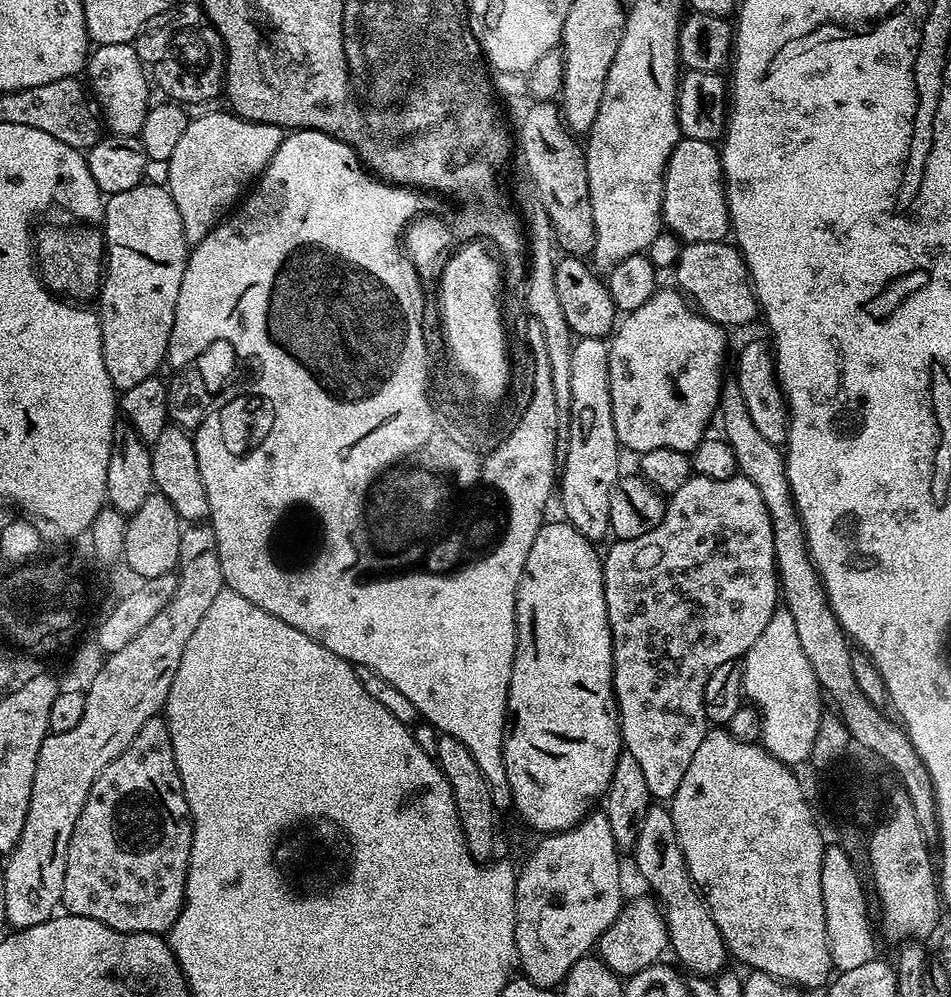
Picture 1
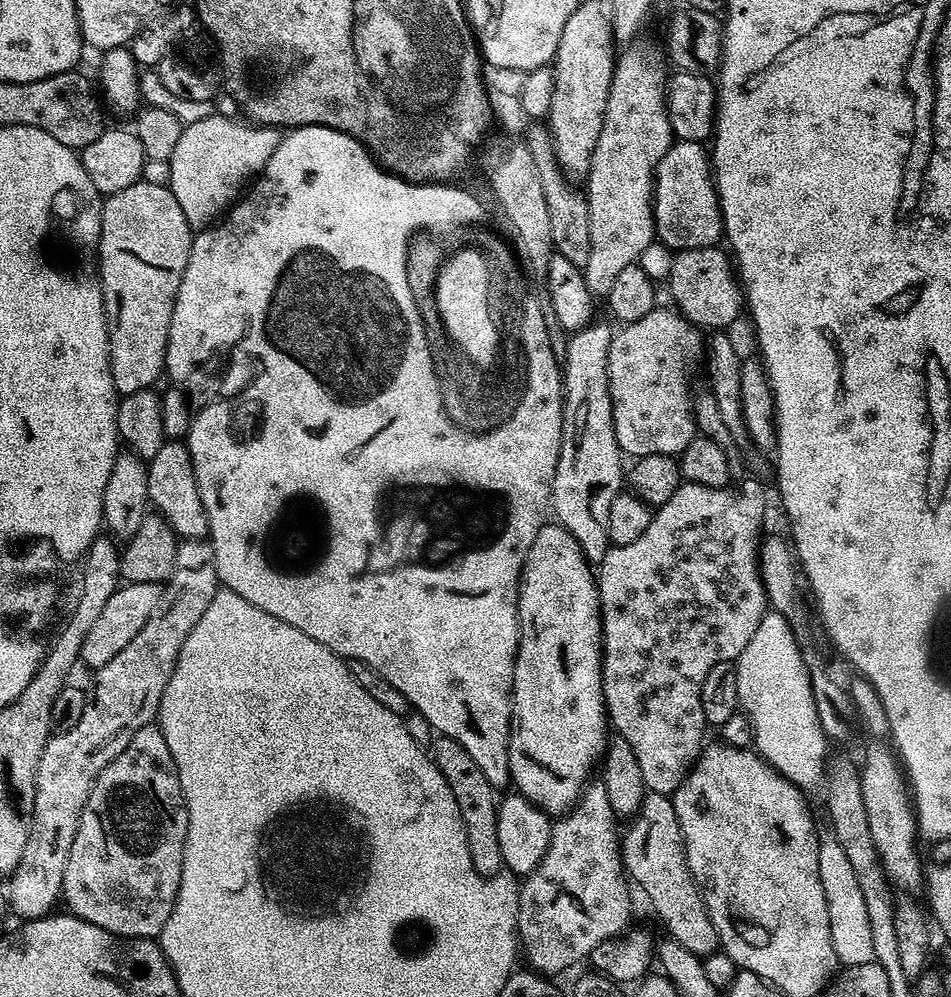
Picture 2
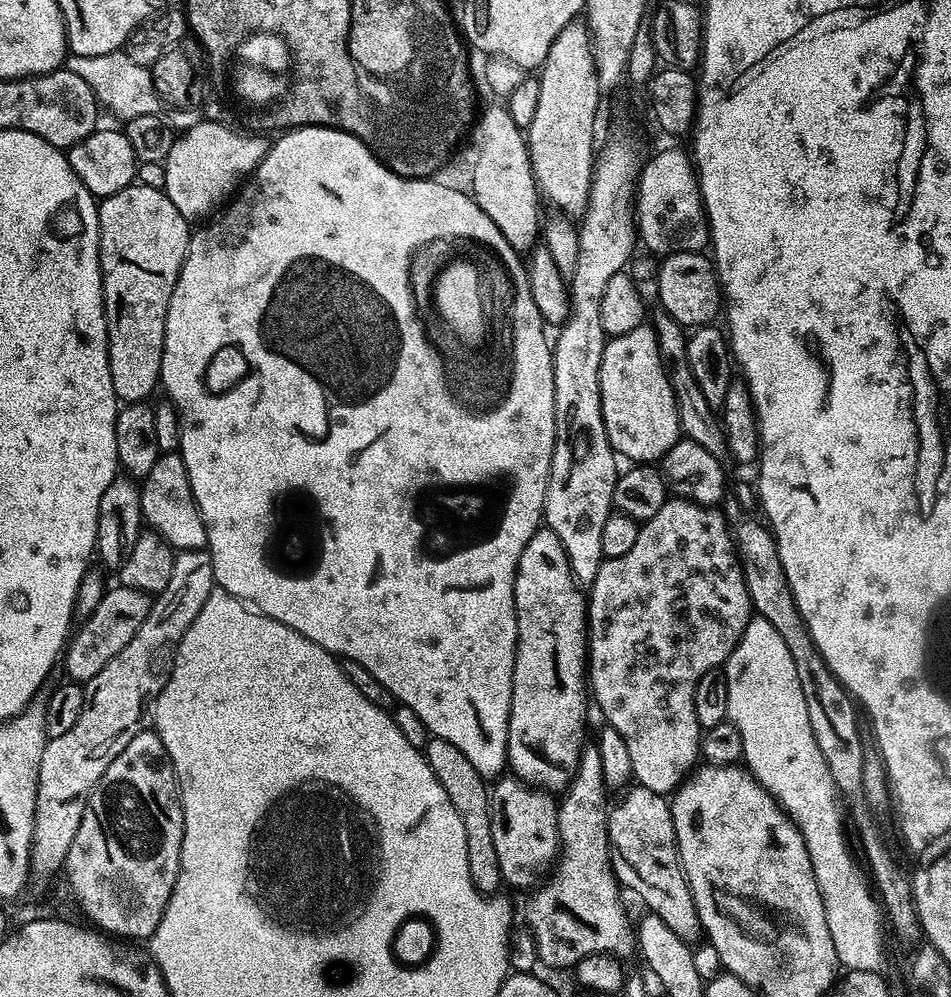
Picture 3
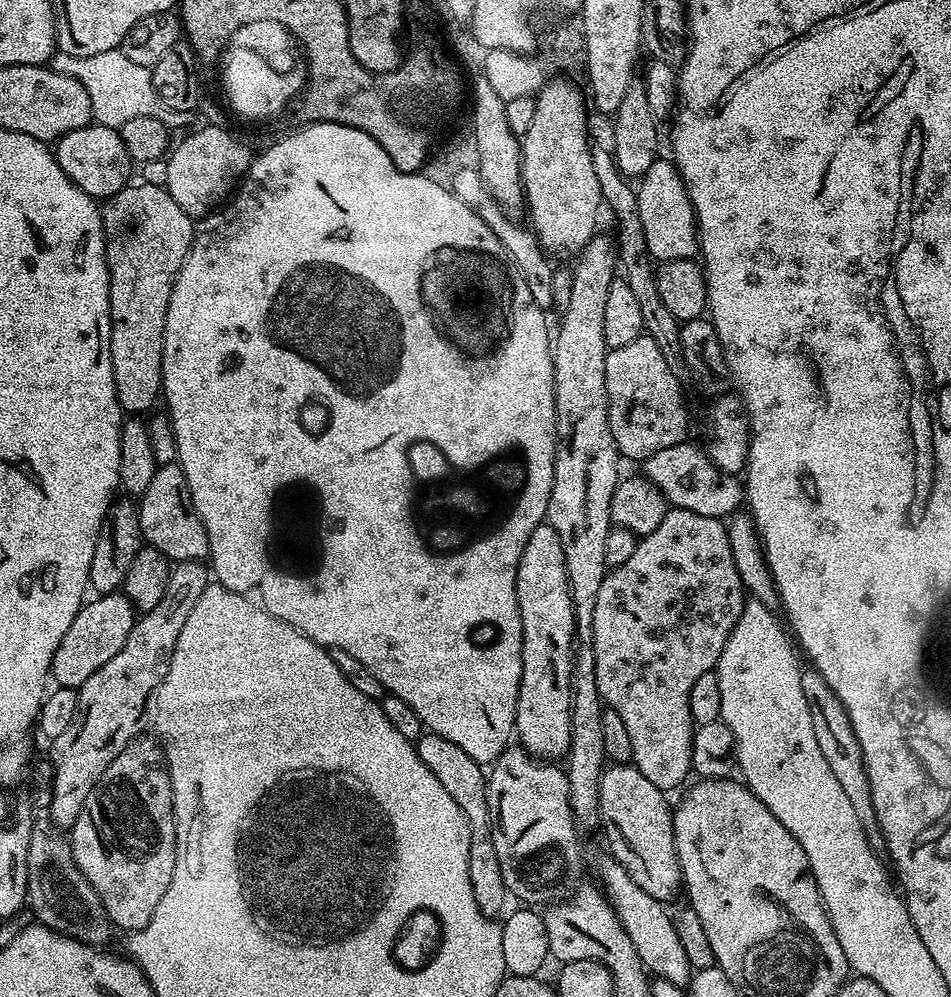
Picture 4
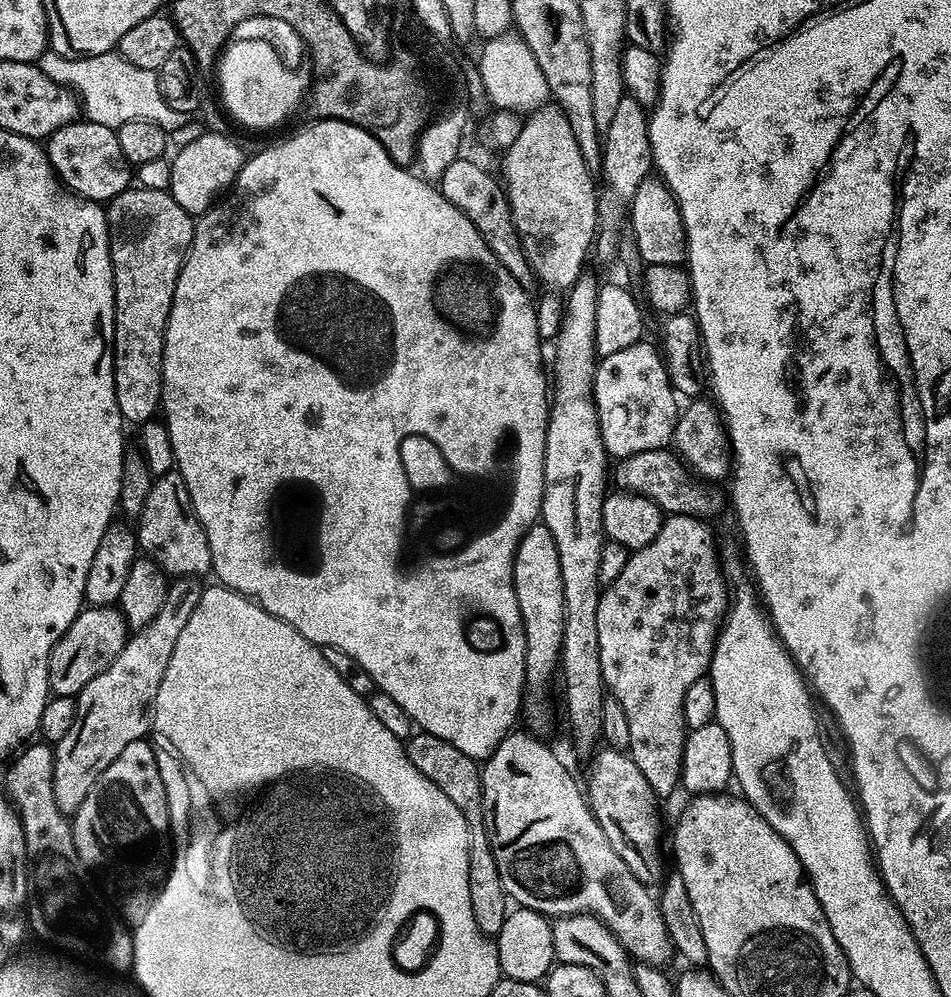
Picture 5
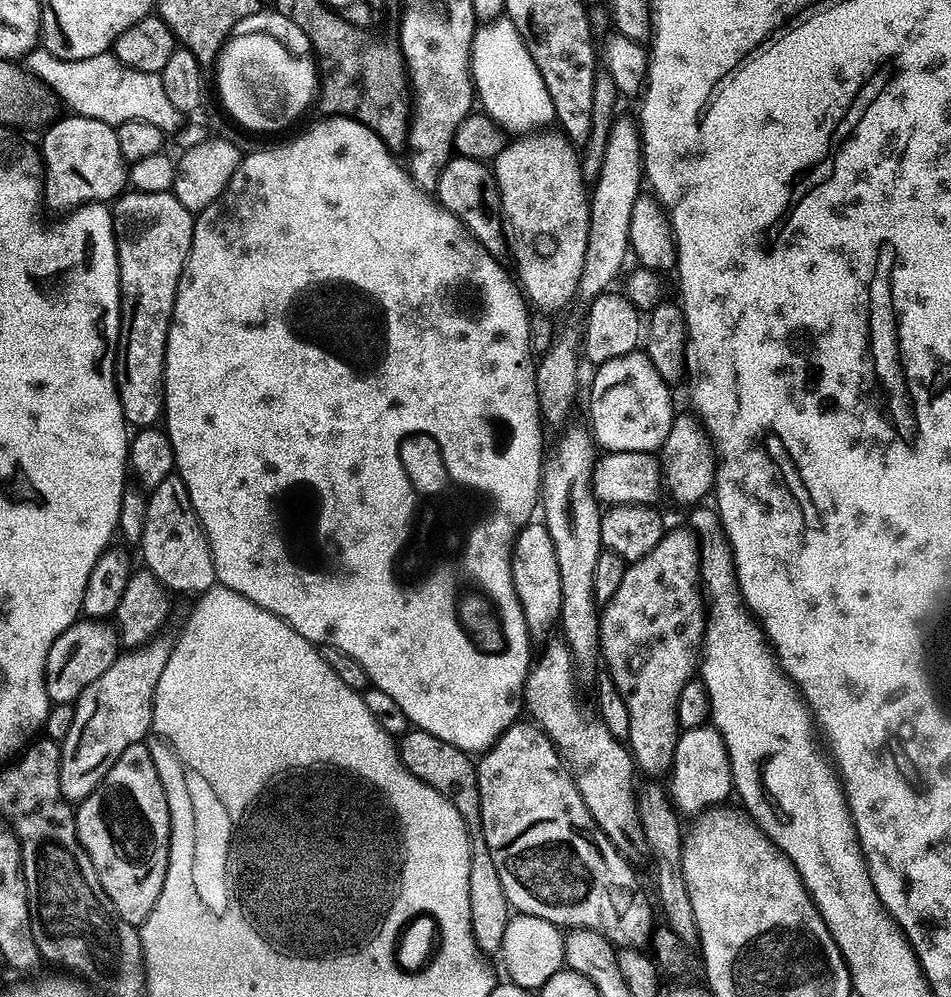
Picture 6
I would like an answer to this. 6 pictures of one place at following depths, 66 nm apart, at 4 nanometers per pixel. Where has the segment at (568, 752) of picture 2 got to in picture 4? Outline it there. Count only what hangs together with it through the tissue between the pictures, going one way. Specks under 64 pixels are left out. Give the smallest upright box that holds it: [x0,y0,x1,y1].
[514,522,576,758]

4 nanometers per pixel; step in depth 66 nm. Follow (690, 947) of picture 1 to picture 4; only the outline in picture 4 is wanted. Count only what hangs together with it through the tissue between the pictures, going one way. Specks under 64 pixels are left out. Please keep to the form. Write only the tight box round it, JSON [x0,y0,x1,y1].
[598,762,682,902]

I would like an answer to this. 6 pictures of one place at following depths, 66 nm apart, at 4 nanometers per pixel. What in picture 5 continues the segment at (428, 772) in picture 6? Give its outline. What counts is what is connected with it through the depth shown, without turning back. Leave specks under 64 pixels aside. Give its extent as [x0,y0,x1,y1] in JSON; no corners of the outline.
[406,730,510,938]

